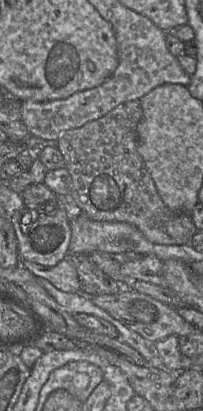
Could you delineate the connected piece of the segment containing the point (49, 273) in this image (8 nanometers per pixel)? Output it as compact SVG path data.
M68 255L53 267L45 267L27 260L21 260L21 264L34 276L46 279L63 292L81 292L76 268Z

